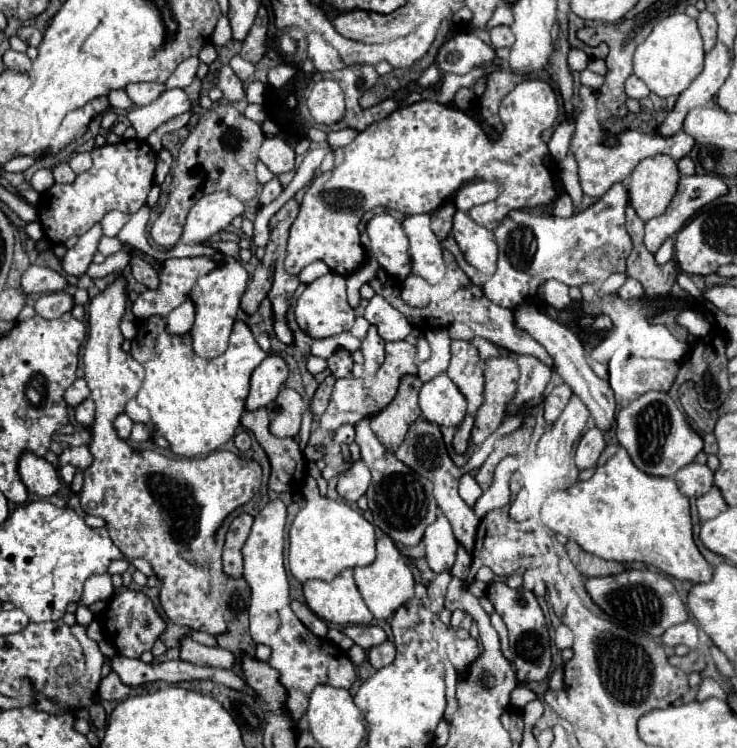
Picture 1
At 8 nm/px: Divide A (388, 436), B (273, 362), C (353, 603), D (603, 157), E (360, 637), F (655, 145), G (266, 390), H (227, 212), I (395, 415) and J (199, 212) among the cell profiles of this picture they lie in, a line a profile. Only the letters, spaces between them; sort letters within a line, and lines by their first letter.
A I
B G
C
D F
E
H J

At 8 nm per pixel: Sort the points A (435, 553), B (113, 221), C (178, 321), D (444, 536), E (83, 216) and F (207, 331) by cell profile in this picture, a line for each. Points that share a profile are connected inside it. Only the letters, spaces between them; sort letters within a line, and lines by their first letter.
A D
B
C
E
F

